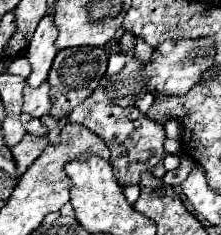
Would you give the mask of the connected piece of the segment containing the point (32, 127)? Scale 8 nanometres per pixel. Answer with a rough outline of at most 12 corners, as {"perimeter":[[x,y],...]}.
{"perimeter":[[21,113],[21,123],[27,133],[45,135],[47,127],[41,119]]}

